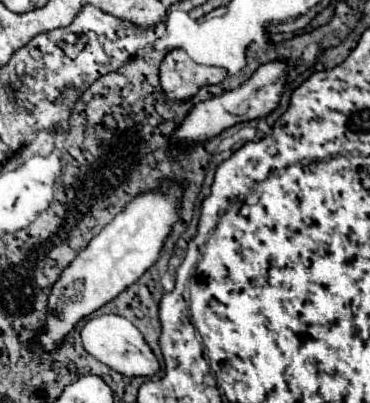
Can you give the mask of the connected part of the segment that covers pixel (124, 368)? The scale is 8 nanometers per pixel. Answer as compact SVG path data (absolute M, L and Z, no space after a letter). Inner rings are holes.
M116 314L96 316L86 322L80 334L82 334L84 350L90 356L94 356L98 362L106 364L108 368L116 370L122 376L148 376L150 378L160 370L158 358L152 354L150 346L144 342L140 330L122 316L116 316Z

